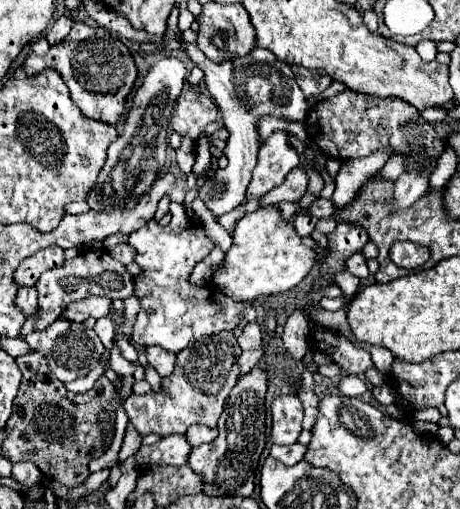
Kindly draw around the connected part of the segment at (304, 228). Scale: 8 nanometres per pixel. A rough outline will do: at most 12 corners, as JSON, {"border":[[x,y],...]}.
{"border":[[306,210],[298,214],[294,228],[300,236],[310,236],[316,222],[306,218]]}

